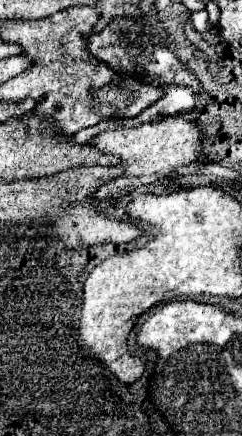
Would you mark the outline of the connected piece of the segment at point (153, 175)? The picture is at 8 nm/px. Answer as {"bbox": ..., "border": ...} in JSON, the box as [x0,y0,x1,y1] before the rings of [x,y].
{"bbox":[92,115,206,201],"border":[[[182,115],[166,117],[158,123],[148,123],[142,127],[132,127],[132,129],[120,127],[120,129],[104,131],[102,135],[98,135],[92,141],[92,145],[96,145],[98,151],[102,151],[102,153],[118,155],[122,159],[122,167],[126,169],[126,175],[118,177],[118,181],[112,181],[106,187],[102,187],[96,195],[96,199],[104,199],[104,201],[116,199],[116,197],[120,197],[122,191],[132,193],[136,187],[152,185],[154,181],[158,181],[162,177],[172,177],[178,167],[196,163],[200,159],[200,147],[204,143],[204,139],[206,139],[206,135],[196,125],[196,121],[188,121]]]}

